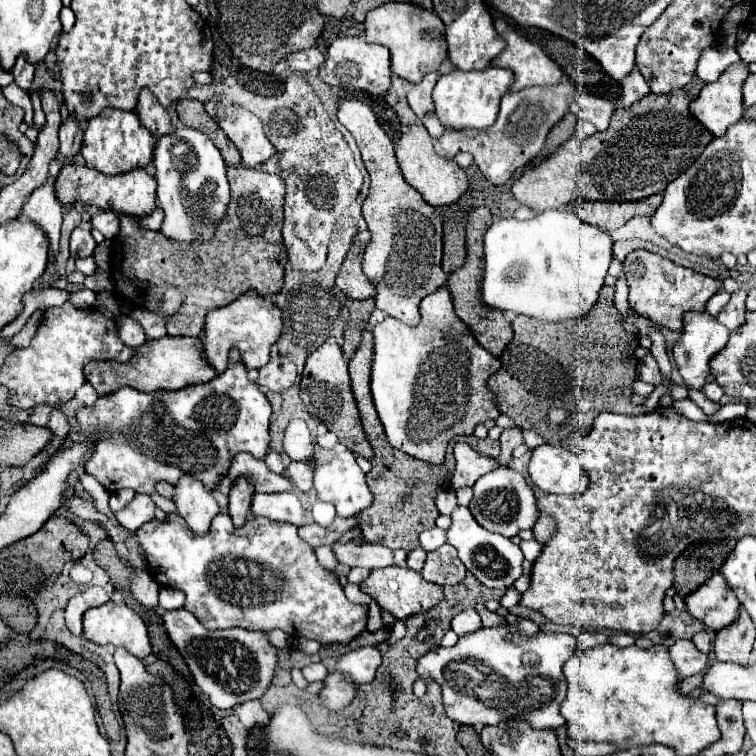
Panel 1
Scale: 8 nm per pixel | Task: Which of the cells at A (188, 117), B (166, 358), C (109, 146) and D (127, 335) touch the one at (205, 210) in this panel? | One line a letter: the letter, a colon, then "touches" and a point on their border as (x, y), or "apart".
A: touches (209, 140)
B: apart
C: touches (153, 149)
D: apart

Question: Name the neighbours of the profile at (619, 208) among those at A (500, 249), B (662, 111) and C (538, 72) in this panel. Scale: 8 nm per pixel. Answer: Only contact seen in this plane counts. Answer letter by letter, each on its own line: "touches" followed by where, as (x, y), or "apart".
A: touches (585, 221)
B: touches (612, 200)
C: apart

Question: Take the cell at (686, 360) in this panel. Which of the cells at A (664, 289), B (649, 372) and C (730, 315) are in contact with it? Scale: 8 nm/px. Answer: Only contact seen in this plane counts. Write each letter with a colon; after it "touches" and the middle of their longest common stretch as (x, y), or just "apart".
A: touches (685, 313)
B: apart
C: touches (723, 324)

